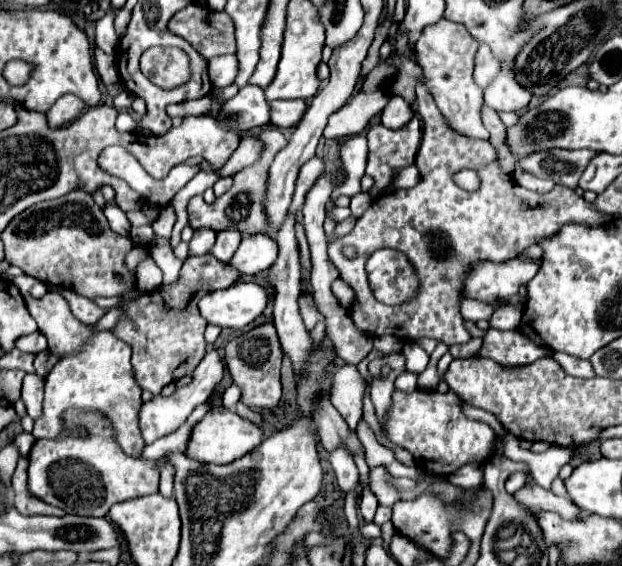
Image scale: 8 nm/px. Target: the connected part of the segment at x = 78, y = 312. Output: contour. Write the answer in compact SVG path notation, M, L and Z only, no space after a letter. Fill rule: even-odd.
M61 288L61 296L69 302L69 308L71 308L73 316L75 316L79 322L83 322L85 326L97 322L97 320L105 314L105 310L97 308L89 298L83 298L83 296L75 294L75 292L69 292L69 290Z

